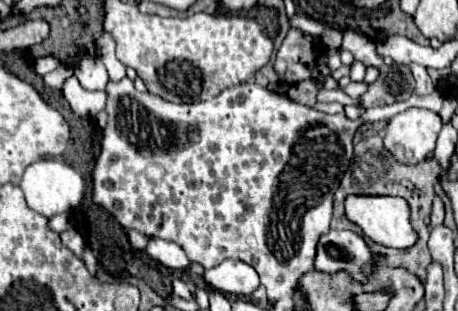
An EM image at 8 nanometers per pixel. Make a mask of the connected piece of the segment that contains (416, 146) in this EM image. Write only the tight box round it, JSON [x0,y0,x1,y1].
[384,108,442,166]

